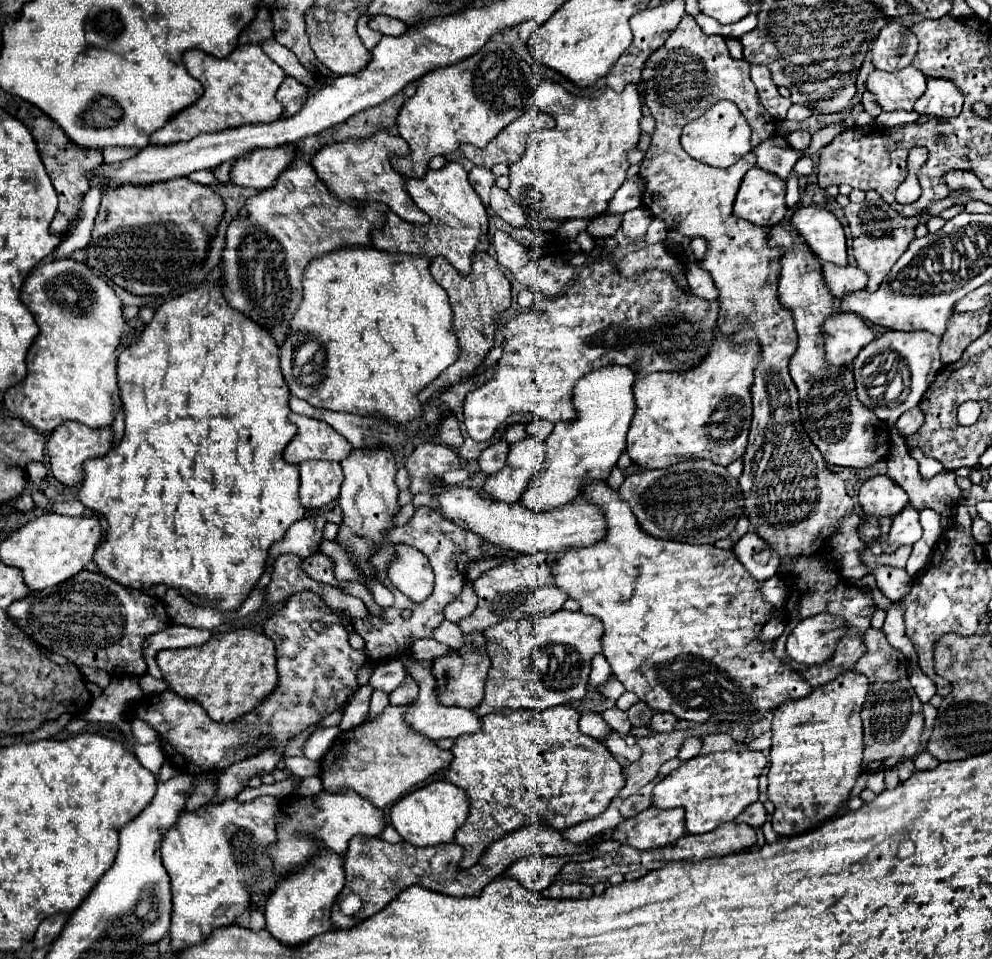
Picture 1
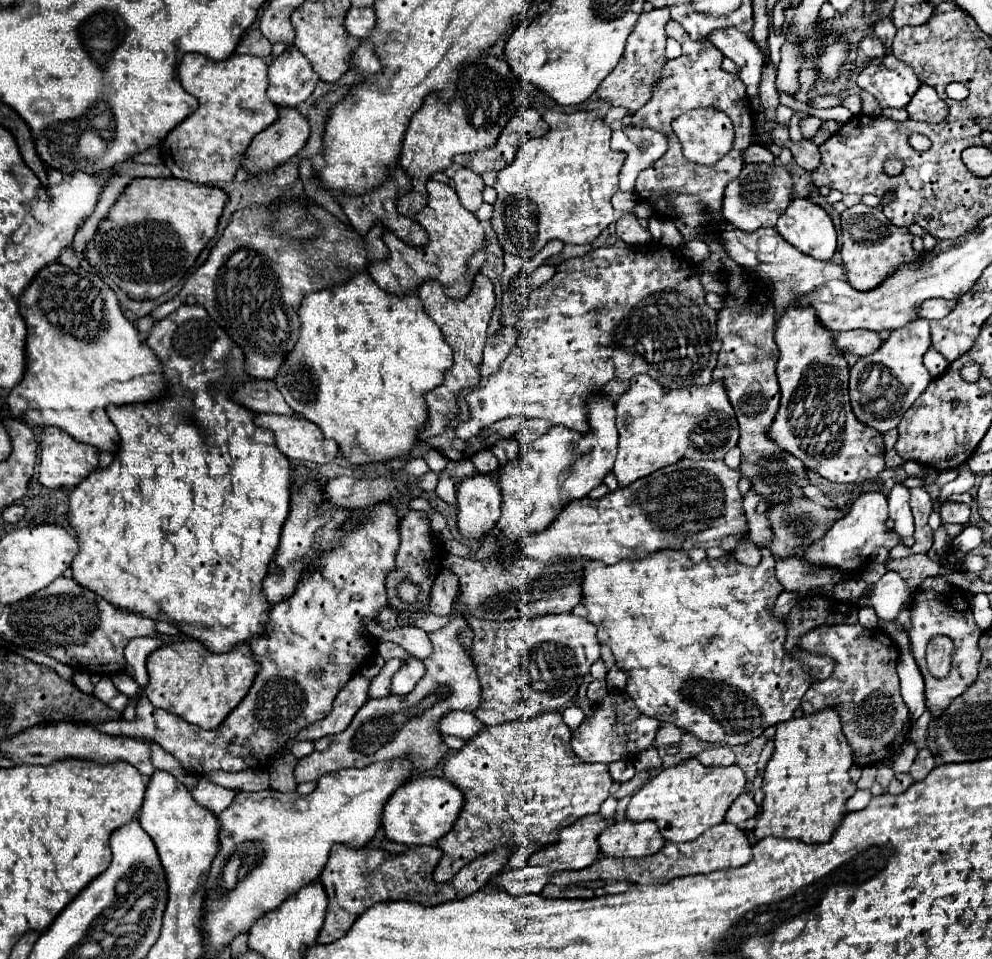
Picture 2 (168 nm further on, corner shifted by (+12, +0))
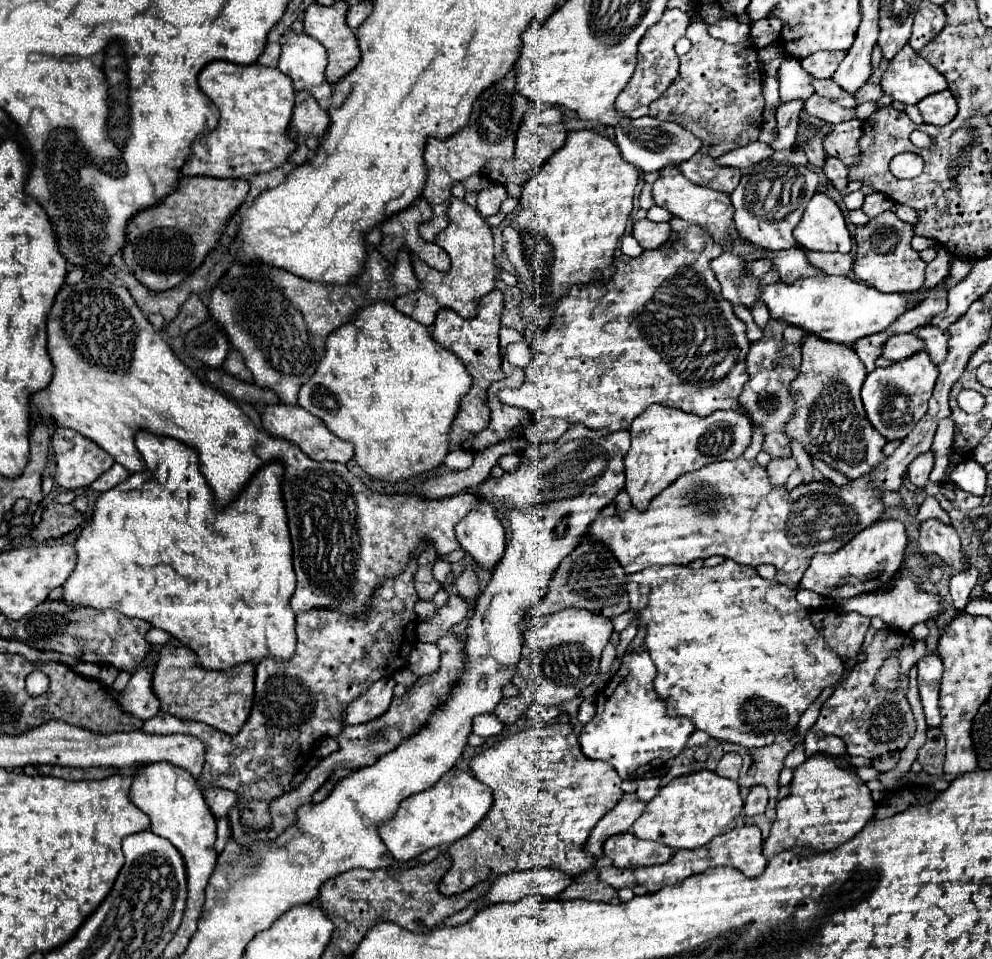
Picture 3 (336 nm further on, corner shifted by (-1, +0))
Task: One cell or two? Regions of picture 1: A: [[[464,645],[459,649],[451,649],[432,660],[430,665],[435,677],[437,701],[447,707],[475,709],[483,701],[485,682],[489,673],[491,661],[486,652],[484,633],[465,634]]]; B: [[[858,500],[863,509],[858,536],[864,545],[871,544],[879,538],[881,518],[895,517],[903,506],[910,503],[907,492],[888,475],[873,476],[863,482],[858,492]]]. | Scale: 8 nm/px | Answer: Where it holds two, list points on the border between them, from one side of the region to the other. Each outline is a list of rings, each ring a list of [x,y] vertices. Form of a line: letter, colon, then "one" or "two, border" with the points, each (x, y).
A: one
B: one

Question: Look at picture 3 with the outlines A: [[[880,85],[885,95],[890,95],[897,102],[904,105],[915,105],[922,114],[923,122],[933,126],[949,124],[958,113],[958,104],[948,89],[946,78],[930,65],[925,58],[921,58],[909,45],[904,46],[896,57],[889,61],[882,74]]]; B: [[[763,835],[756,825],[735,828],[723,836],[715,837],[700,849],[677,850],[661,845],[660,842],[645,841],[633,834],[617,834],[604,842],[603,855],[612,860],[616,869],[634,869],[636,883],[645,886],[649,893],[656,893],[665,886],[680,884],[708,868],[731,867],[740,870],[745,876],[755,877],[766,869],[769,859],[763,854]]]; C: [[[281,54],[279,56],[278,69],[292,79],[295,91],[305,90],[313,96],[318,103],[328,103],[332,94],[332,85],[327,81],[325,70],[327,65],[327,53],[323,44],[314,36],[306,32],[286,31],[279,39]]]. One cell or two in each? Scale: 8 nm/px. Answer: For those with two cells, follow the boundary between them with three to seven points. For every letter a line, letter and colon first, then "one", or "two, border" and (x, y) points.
A: two, border (946, 90), (942, 89), (935, 93), (930, 93), (914, 104)
B: two, border (673, 854), (663, 863), (639, 866), (634, 869)
C: one

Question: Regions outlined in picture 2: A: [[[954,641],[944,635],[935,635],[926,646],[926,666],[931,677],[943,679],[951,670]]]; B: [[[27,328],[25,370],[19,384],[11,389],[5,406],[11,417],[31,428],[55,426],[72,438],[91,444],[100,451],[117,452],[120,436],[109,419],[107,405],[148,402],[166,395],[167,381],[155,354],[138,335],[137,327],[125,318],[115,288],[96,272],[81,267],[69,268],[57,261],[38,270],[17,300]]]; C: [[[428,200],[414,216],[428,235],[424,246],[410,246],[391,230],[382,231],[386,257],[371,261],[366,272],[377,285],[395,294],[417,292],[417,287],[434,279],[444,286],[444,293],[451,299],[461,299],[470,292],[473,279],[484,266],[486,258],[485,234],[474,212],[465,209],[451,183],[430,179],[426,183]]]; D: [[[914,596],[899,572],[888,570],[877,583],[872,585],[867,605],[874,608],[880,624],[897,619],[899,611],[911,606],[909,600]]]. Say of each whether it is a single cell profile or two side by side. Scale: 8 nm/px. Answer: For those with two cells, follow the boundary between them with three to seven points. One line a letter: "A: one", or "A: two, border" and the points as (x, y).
A: one
B: one
C: one
D: one

